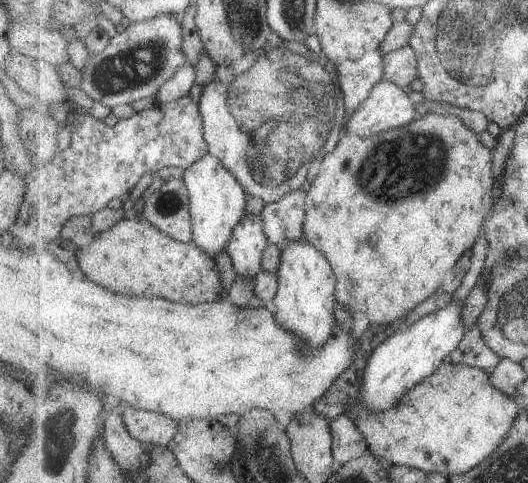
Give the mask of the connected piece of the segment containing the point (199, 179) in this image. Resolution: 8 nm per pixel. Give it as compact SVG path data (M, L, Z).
M210 152L185 170L183 179L190 190L193 242L215 259L219 253L226 250L235 227L247 213L248 192L239 179Z

